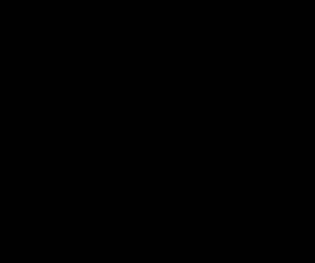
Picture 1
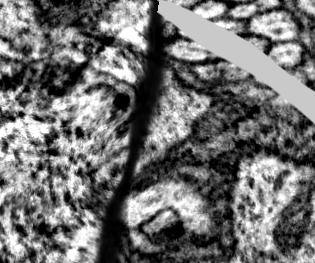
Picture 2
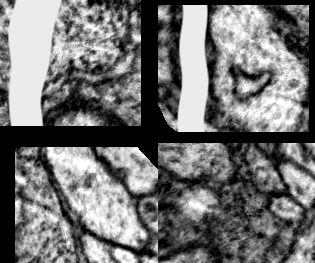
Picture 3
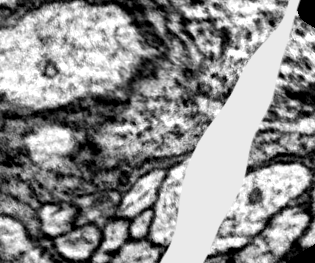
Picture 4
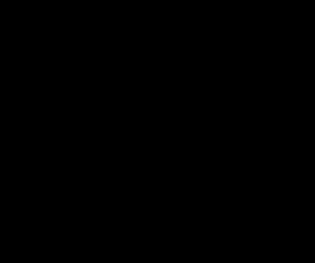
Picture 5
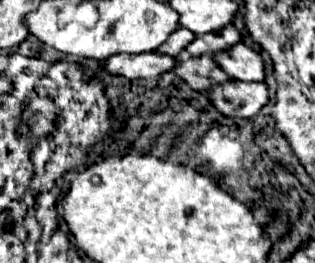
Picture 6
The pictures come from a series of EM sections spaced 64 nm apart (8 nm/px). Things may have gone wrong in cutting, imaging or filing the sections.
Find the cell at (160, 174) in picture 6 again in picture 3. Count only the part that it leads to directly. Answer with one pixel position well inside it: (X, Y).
(243, 32)

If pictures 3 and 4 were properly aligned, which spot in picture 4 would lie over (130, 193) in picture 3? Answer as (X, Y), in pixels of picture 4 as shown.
(228, 252)

